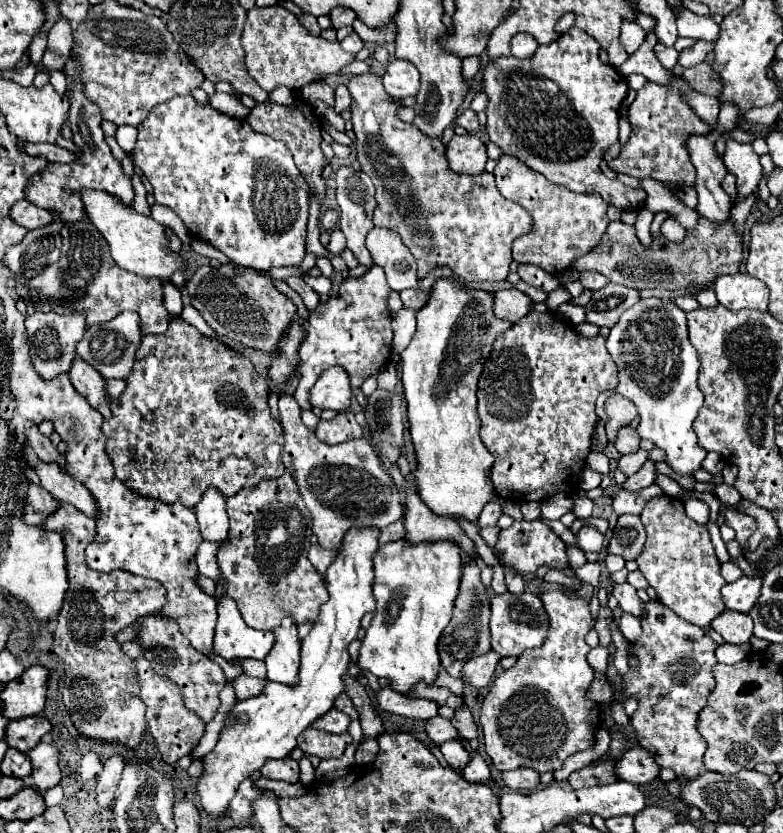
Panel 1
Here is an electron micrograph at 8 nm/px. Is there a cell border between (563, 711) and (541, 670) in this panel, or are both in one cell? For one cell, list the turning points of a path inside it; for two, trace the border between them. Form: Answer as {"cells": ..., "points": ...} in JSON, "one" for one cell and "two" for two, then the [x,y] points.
{"cells":"one","points":[[557,688]]}

